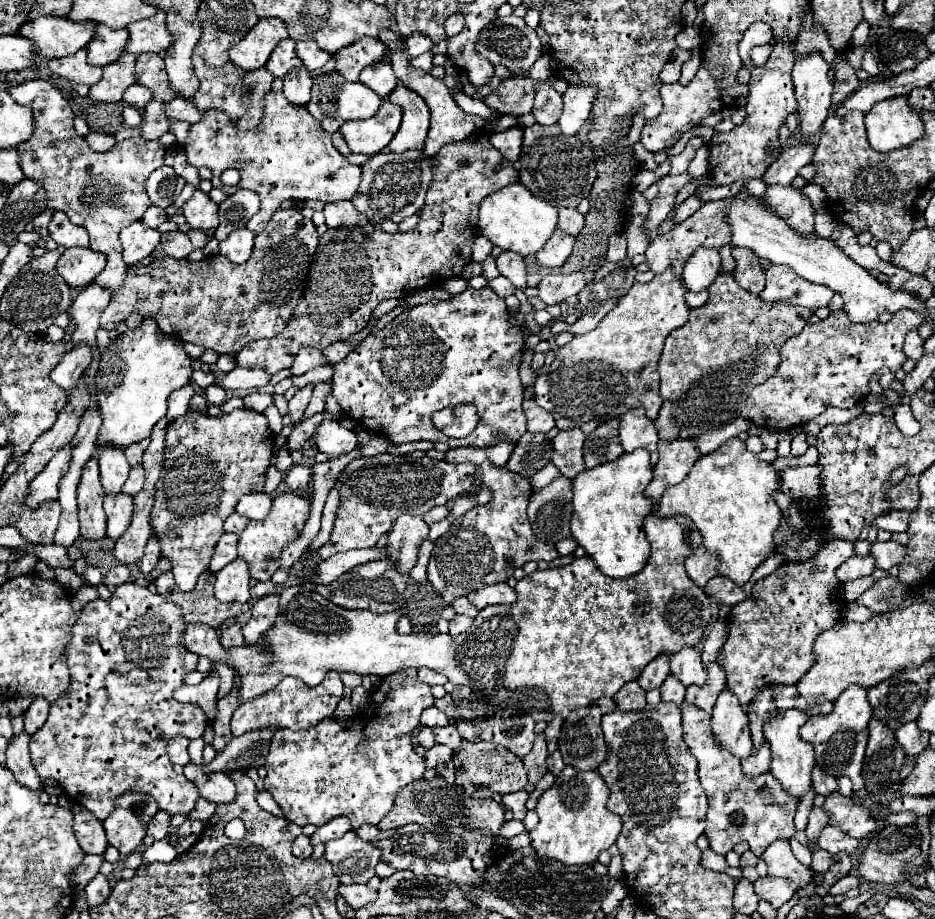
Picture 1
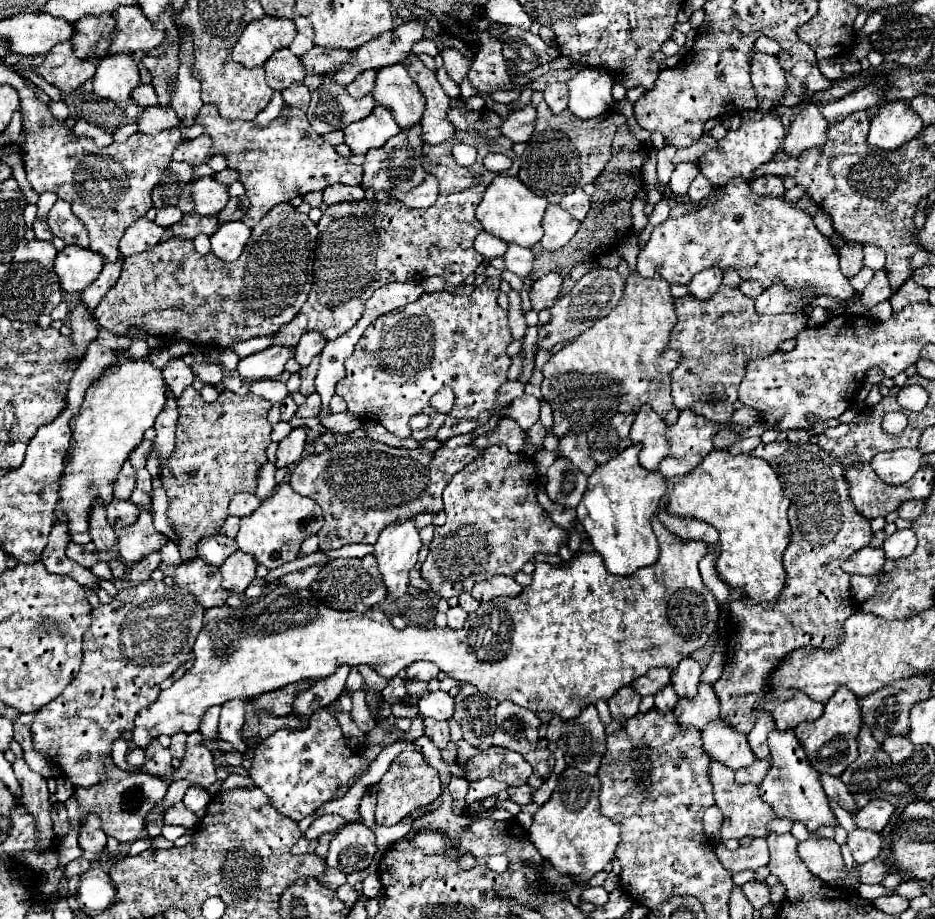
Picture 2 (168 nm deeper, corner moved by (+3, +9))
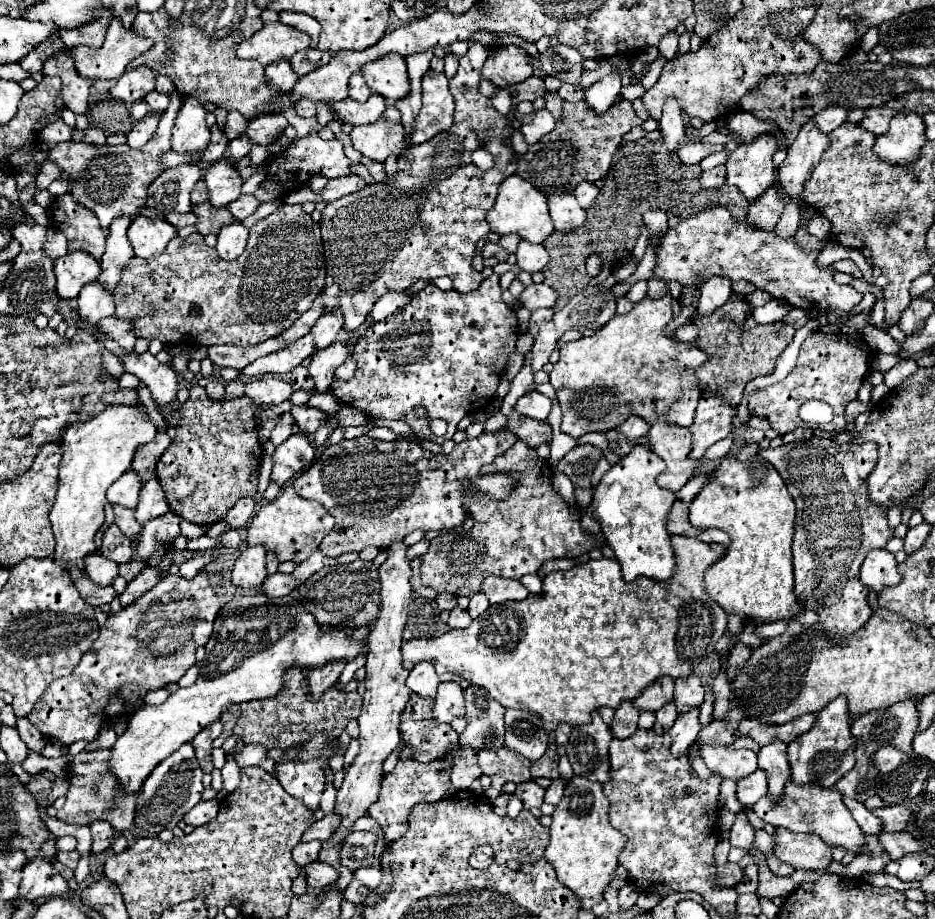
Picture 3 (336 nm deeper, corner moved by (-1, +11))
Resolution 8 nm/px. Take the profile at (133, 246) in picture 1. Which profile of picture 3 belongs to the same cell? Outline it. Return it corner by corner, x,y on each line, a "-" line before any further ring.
137,216
129,226
129,240
133,244
135,256
139,258
155,258
159,256
171,238
177,236
177,228
167,224
165,218
147,218

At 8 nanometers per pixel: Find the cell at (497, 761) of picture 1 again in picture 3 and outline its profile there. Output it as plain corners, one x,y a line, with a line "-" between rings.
505,746
499,750
479,750
477,762
485,776
501,776
503,780
515,784
531,780
531,772
529,772
531,762

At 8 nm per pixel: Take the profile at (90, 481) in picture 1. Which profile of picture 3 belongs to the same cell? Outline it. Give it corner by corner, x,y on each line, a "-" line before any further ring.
109,524
107,530
103,532
101,554
105,558
117,562
117,564
129,562
133,558
133,544
131,544
131,540
115,524

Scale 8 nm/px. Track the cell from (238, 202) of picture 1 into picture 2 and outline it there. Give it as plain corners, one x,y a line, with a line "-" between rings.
239,196
239,198
229,198
227,206
217,214
219,218
219,224
225,224
225,222
231,222
231,220
241,220
245,216
249,208
249,200
247,196

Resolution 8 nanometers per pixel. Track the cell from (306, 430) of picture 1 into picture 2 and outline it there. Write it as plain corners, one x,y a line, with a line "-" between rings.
299,426
285,440
279,442
275,466
285,468
285,466
291,466
291,464
299,462
303,450
305,450
305,428

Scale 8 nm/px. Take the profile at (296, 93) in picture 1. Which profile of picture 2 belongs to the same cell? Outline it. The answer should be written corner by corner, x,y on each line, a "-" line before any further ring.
295,84
295,88
287,88
281,94
283,94
285,104
291,104
293,108
299,108
301,112
307,112
311,96
309,96
309,90
303,84

